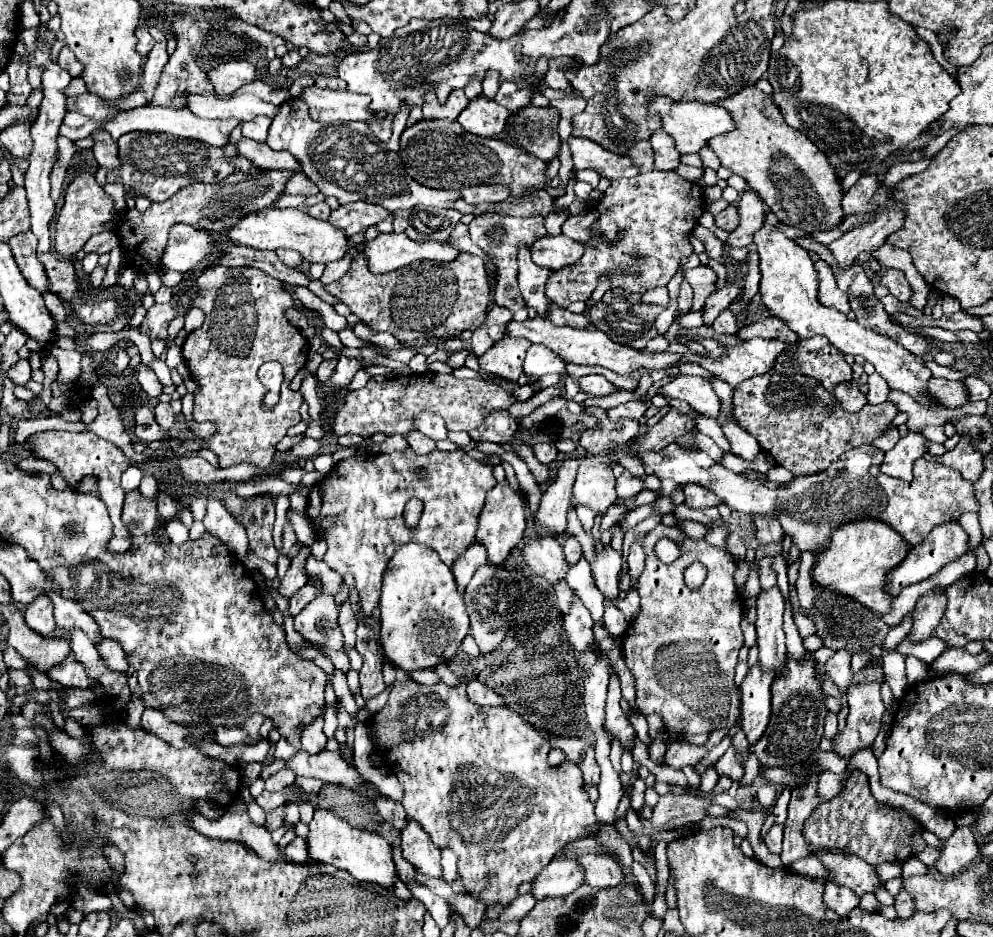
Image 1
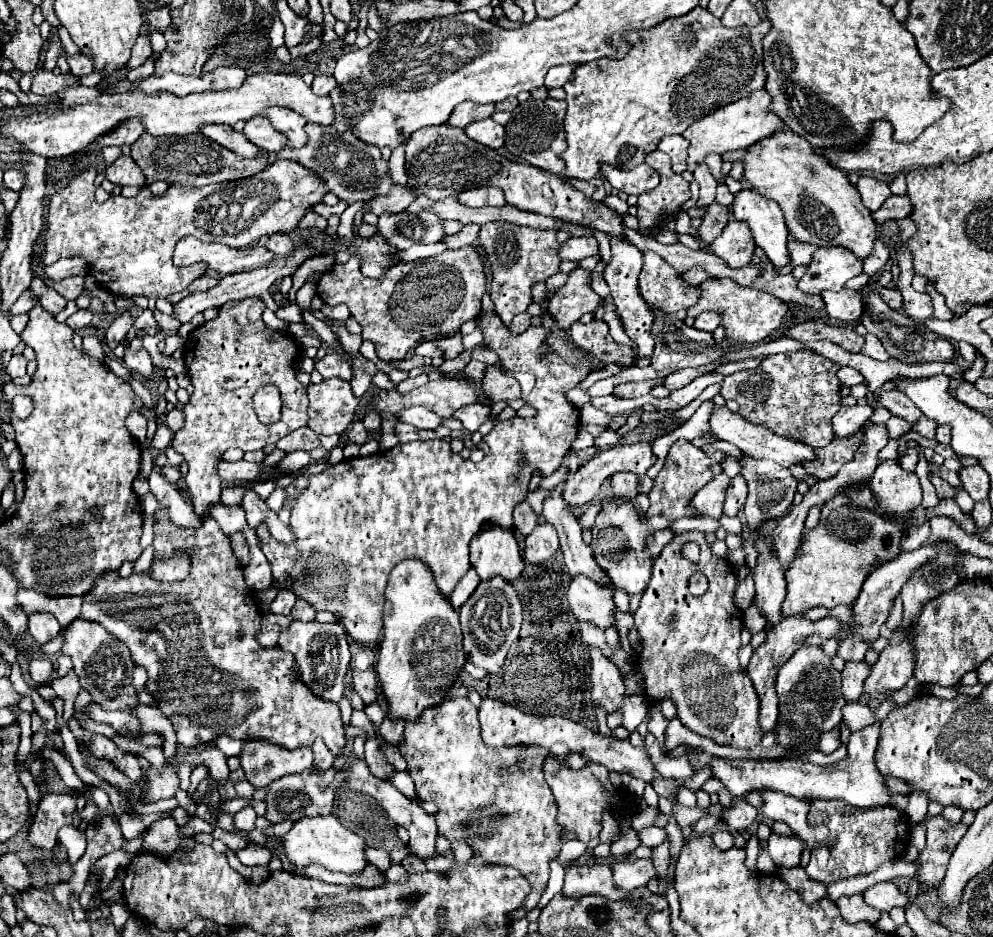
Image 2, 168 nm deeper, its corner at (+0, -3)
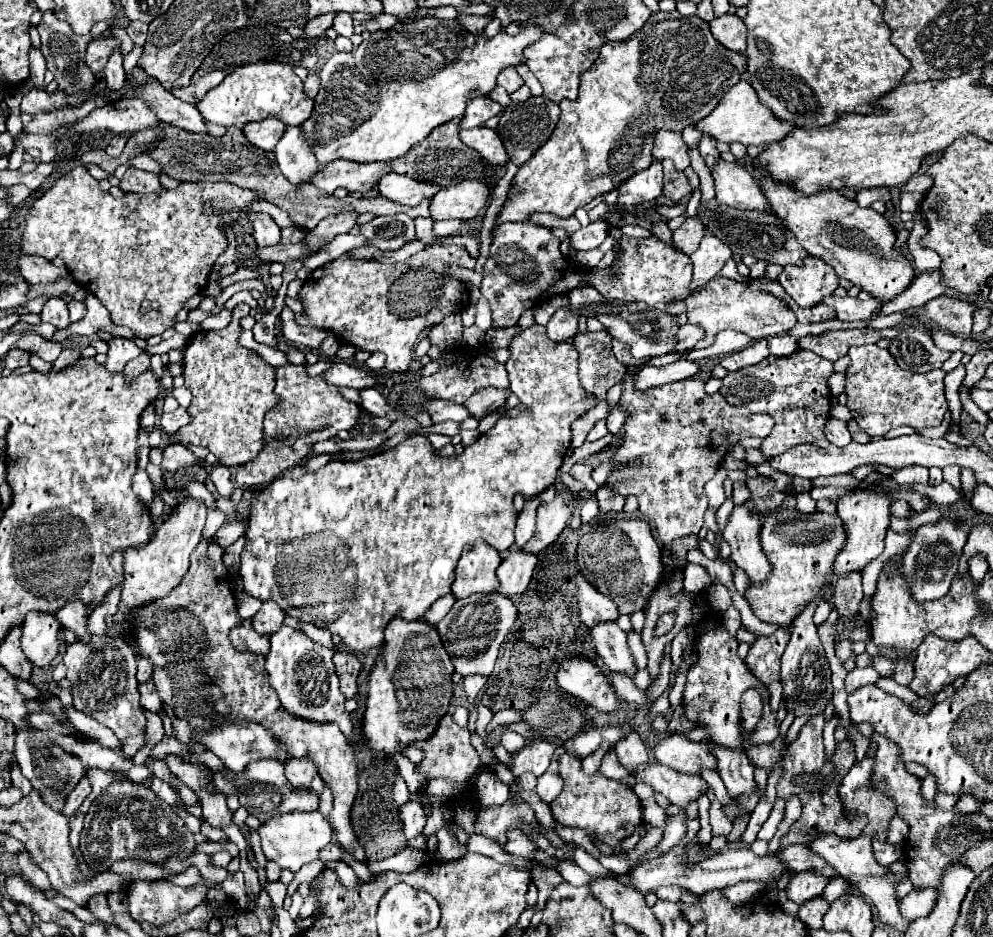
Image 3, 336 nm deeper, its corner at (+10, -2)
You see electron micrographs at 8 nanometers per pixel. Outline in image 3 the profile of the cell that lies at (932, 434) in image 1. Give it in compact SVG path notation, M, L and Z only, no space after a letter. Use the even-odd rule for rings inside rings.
M876 344L852 346L848 350L850 364L846 370L846 394L848 410L852 412L858 426L868 436L884 436L888 430L898 426L926 428L940 426L948 408L944 398L944 374L942 370L930 370L926 374L914 374L902 370L892 354Z

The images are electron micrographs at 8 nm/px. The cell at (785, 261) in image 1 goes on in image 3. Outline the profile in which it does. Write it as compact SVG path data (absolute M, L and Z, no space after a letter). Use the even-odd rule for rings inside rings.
M718 160L712 168L716 198L738 210L766 210L768 200L760 188L760 182L740 162Z

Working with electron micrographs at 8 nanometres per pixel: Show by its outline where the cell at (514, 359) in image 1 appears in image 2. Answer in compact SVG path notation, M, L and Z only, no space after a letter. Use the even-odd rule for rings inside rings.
M494 363L484 369L482 379L482 391L492 401L508 401L508 399L520 399L520 385L514 377L508 377L502 369L502 365Z

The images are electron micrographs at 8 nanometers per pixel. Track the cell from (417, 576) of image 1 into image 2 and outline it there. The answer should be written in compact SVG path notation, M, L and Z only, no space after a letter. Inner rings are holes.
M422 559L400 561L388 577L384 597L384 637L376 673L390 705L390 717L414 719L422 709L438 705L448 695L466 661L460 615L452 609L448 597L440 595L436 579Z

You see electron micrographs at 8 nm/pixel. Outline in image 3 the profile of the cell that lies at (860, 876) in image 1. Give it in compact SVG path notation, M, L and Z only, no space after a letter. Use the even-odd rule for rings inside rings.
M912 888L902 900L900 900L900 912L904 918L922 918L926 914L930 914L930 910L934 908L938 892L934 888Z

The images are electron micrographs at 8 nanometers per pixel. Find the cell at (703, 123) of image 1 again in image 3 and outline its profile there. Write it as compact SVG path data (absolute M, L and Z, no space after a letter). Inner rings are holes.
M742 80L726 92L722 102L714 108L714 112L708 114L706 118L702 118L702 122L698 122L696 128L712 134L718 142L730 144L730 142L738 140L744 146L750 146L750 144L762 146L768 142L782 140L790 130L794 130L794 124L792 122L778 122L778 118L774 118L772 110L766 110L766 106L762 106L762 102L758 102L754 88L746 80Z

